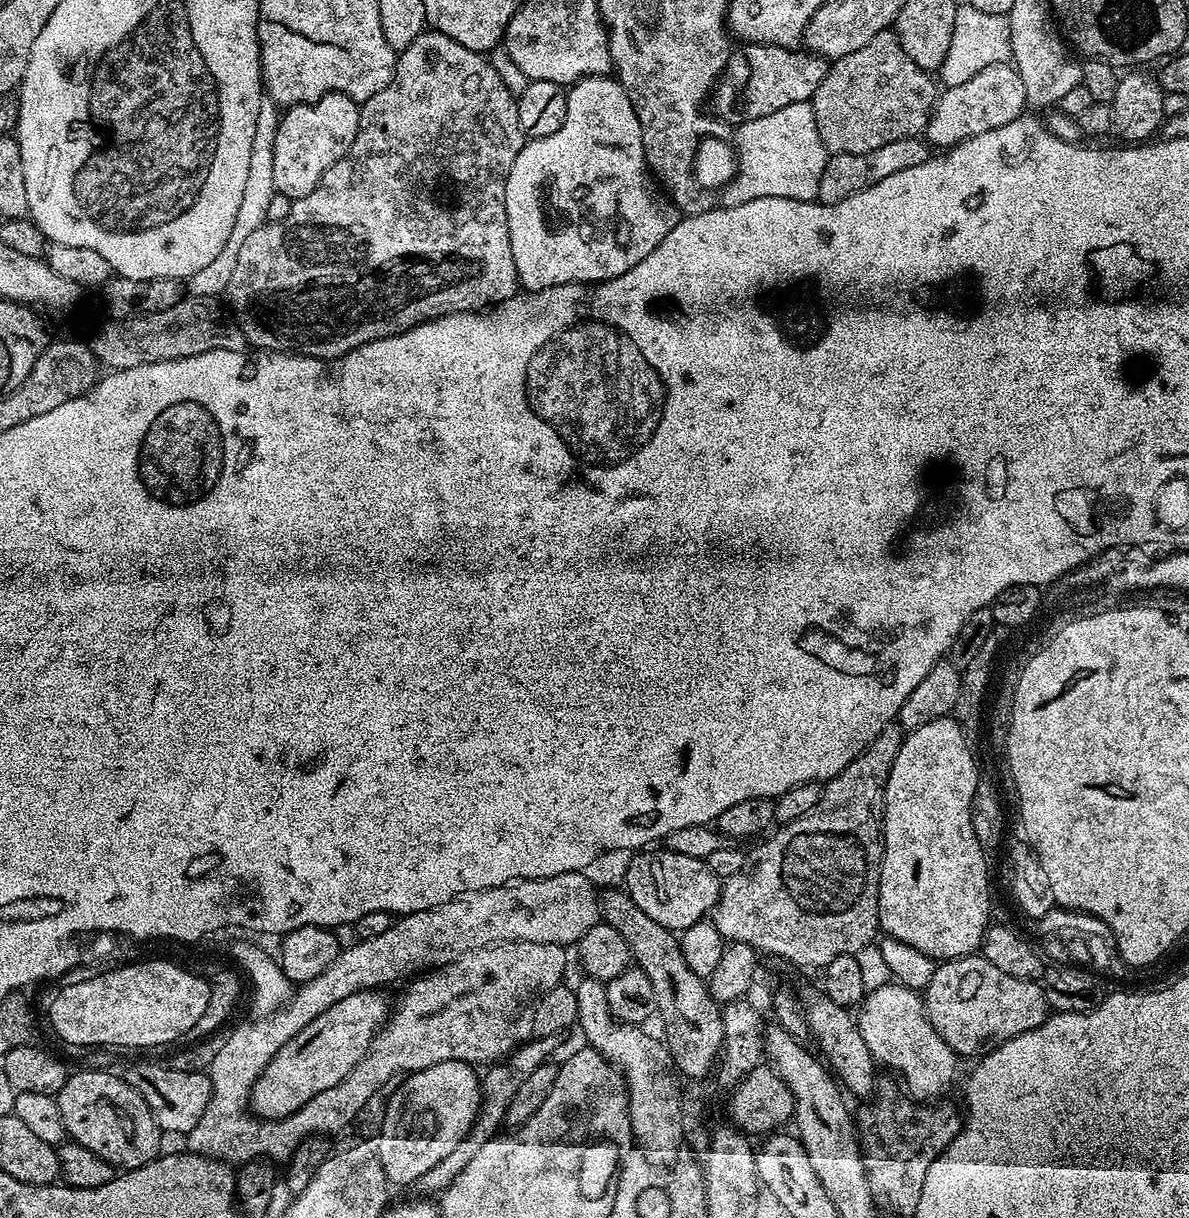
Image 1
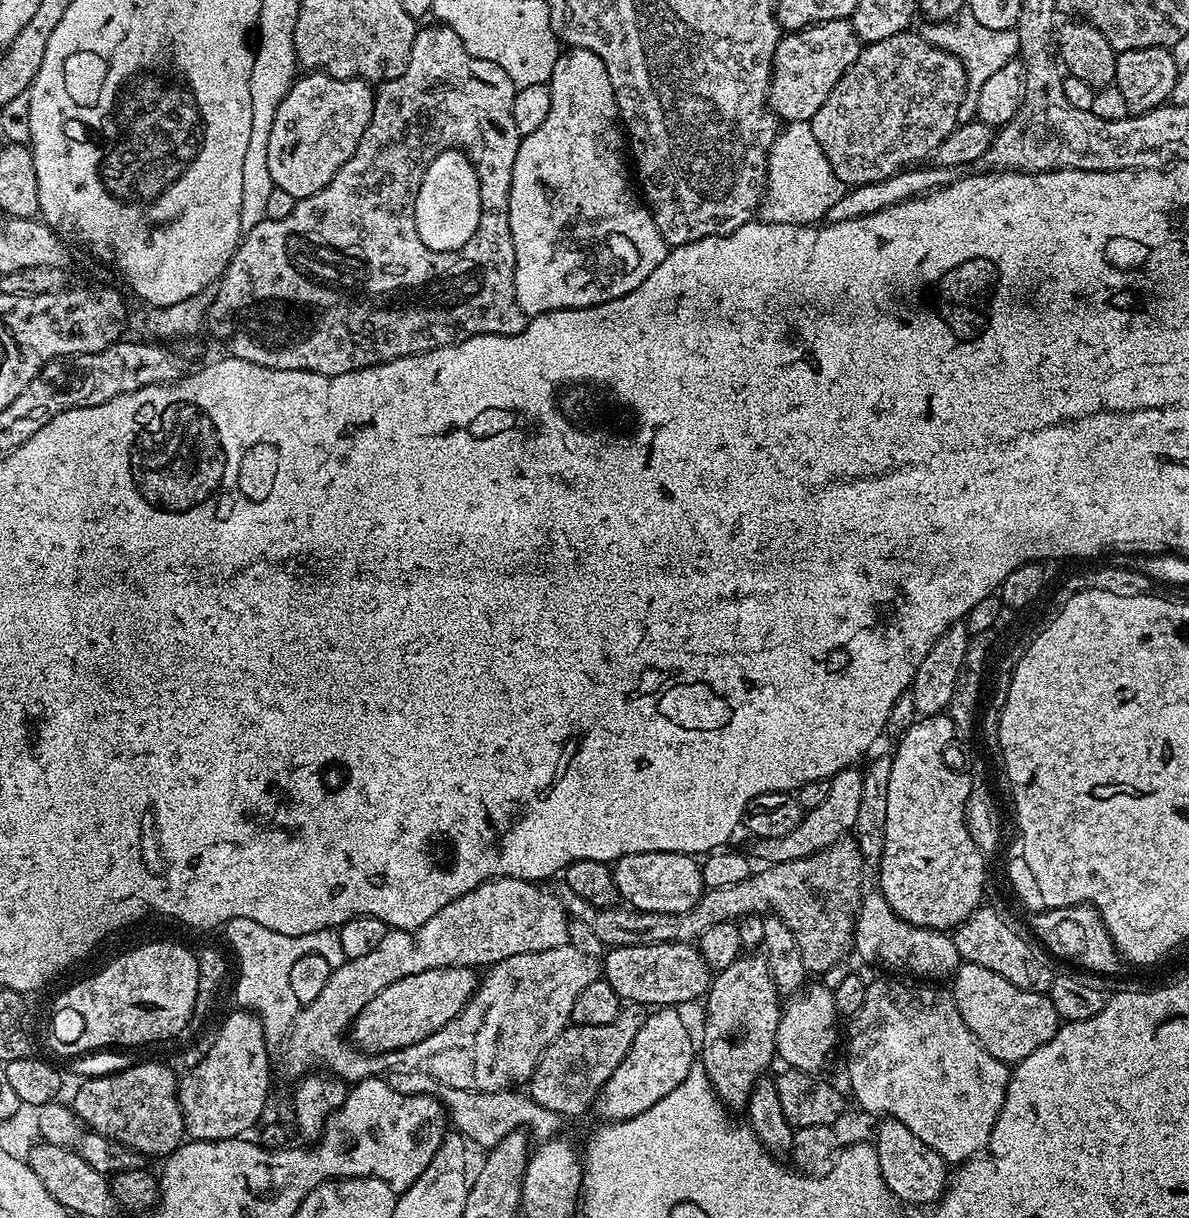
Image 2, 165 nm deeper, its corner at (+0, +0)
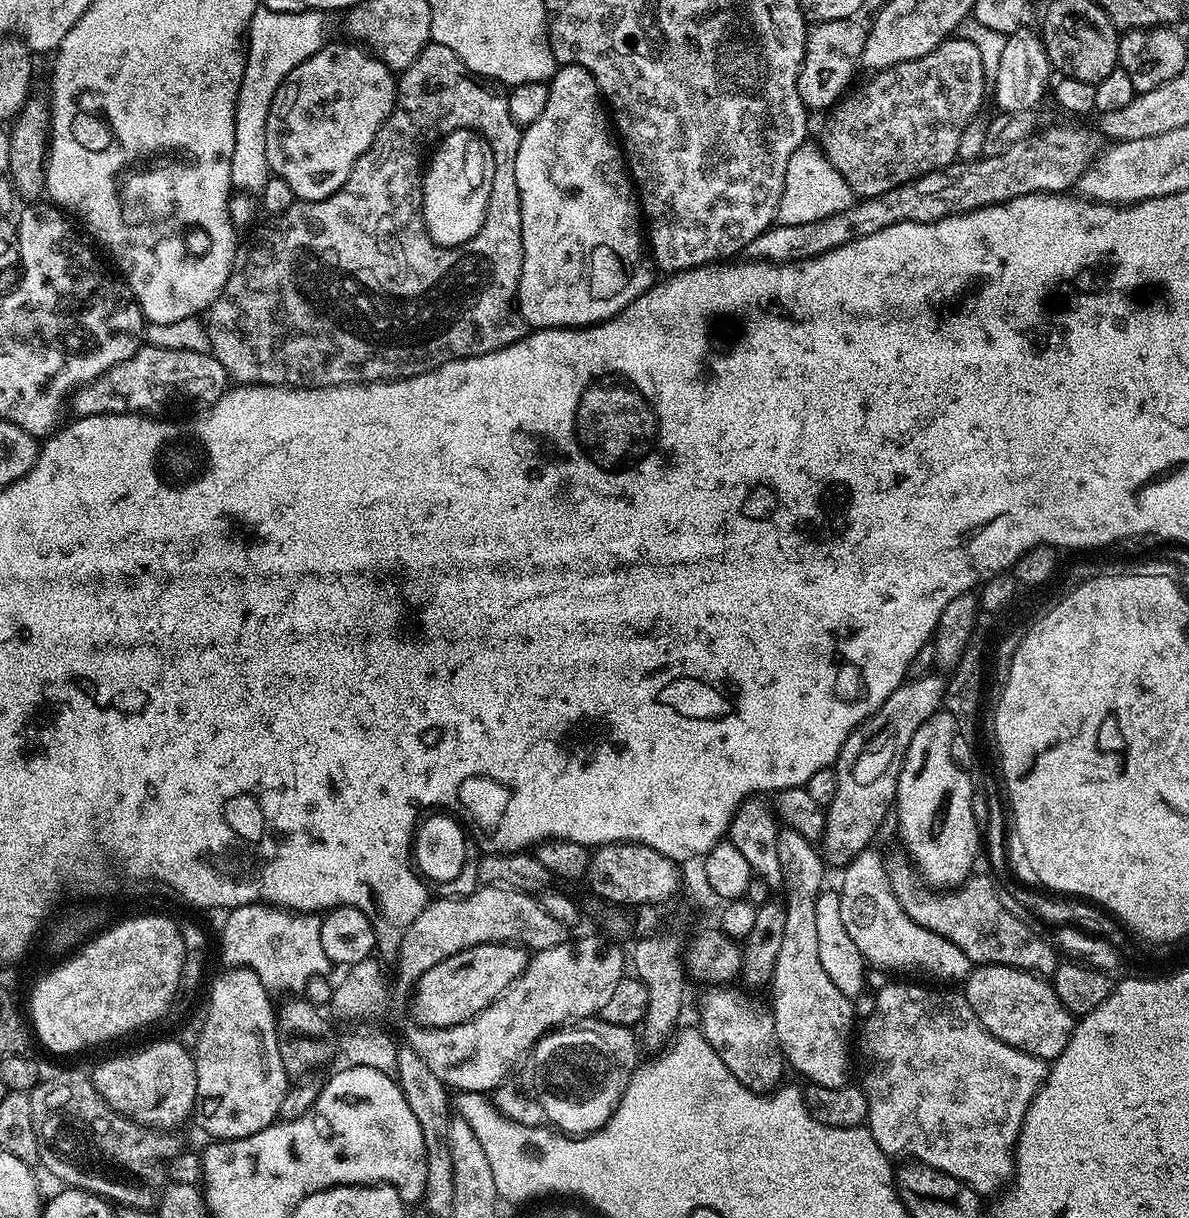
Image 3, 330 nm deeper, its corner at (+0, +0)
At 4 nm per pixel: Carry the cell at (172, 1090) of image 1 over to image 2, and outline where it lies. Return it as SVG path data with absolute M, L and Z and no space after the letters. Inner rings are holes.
M235 1010L220 1024L220 1029L215 1030L213 1035L213 1045L210 1046L210 1050L205 1054L200 1062L193 1068L187 1069L179 1077L176 1086L176 1097L180 1103L180 1109L182 1110L182 1118L184 1119L184 1131L193 1140L234 1140L245 1135L244 1132L247 1128L255 1129L257 1125L261 1123L262 1118L260 1115L265 1115L266 1105L269 1103L270 1095L268 1096L268 1061L270 1061L270 1055L267 1052L267 1043L264 1041L263 1026L260 1024L260 1019L252 1012L247 1010Z

